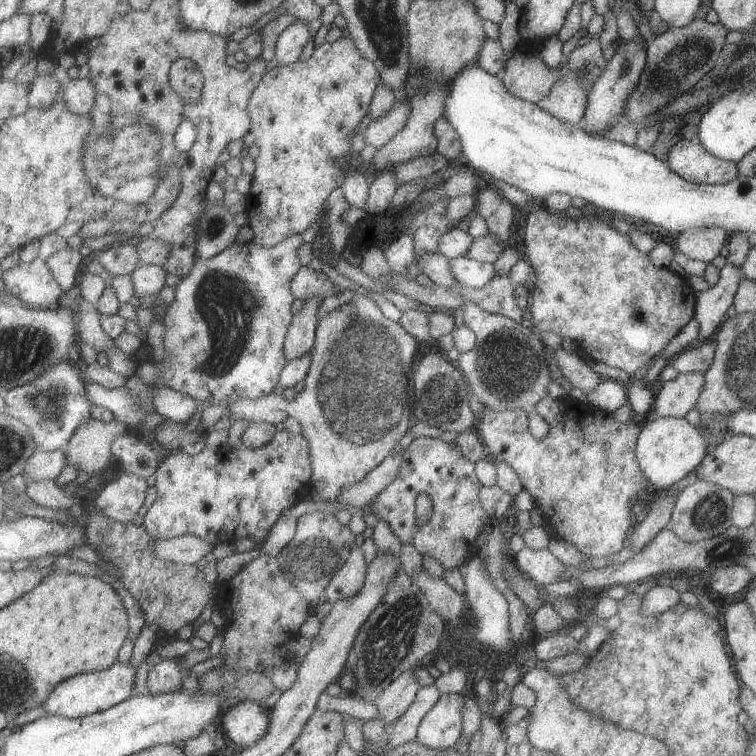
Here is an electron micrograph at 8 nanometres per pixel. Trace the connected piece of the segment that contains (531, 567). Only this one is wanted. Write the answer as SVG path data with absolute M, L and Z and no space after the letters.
M524 546L514 556L513 562L519 573L540 586L561 581L566 570L547 548L533 550Z

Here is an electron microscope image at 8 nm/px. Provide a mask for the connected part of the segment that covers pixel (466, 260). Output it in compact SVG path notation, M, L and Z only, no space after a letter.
M465 255L450 259L450 271L461 285L481 288L494 279L495 265Z

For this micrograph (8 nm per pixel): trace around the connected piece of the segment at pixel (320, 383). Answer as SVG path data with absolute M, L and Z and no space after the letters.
M355 294L351 299L351 302L346 305L341 305L330 313L321 316L316 332L316 343L312 352L313 362L310 366L310 371L305 380L305 387L303 390L296 393L293 399L287 399L283 397L283 395L275 395L275 392L256 399L251 397L239 399L231 402L231 405L229 406L230 411L226 415L228 416L231 414L231 422L234 422L239 418L243 418L248 420L250 423L257 421L262 423L279 424L279 422L283 422L285 418L293 416L299 420L303 427L302 433L310 439L312 446L312 484L319 498L328 501L330 506L333 504L337 505L337 500L344 494L344 490L347 489L349 485L363 481L373 469L376 469L389 455L391 455L391 452L399 446L399 440L407 434L407 430L410 430L413 417L415 416L413 410L414 371L417 369L421 357L424 354L427 354L430 350L434 350L438 347L436 342L435 344L431 344L430 342L420 343L412 334L409 334L403 328L403 325L399 320L390 320L387 318L387 314L383 313L384 312L381 311L381 308L377 306L370 296L367 294Z

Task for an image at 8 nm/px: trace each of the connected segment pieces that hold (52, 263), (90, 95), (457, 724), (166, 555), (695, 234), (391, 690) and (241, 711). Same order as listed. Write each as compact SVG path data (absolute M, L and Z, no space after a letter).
M66 246L46 259L49 268L65 291L73 288L75 282L77 282L77 272L81 268L81 258L78 249Z
M88 76L85 79L65 80L63 88L64 97L68 102L68 107L77 114L91 113L96 105L98 90L96 84Z
M442 694L438 703L425 715L419 727L416 738L421 748L427 753L433 753L444 748L456 748L462 735L465 735L465 717L462 716L462 706L465 706L465 697L458 694Z
M186 534L174 539L154 540L154 555L166 561L195 565L203 560L209 552L215 550L215 545L206 538Z
M690 228L678 233L679 252L693 260L710 263L719 254L729 234L722 228Z
M414 670L403 671L374 702L387 724L403 717L416 701L422 687L419 680L415 678Z
M238 701L223 714L220 728L230 742L247 748L268 733L271 721L271 712L262 703Z

